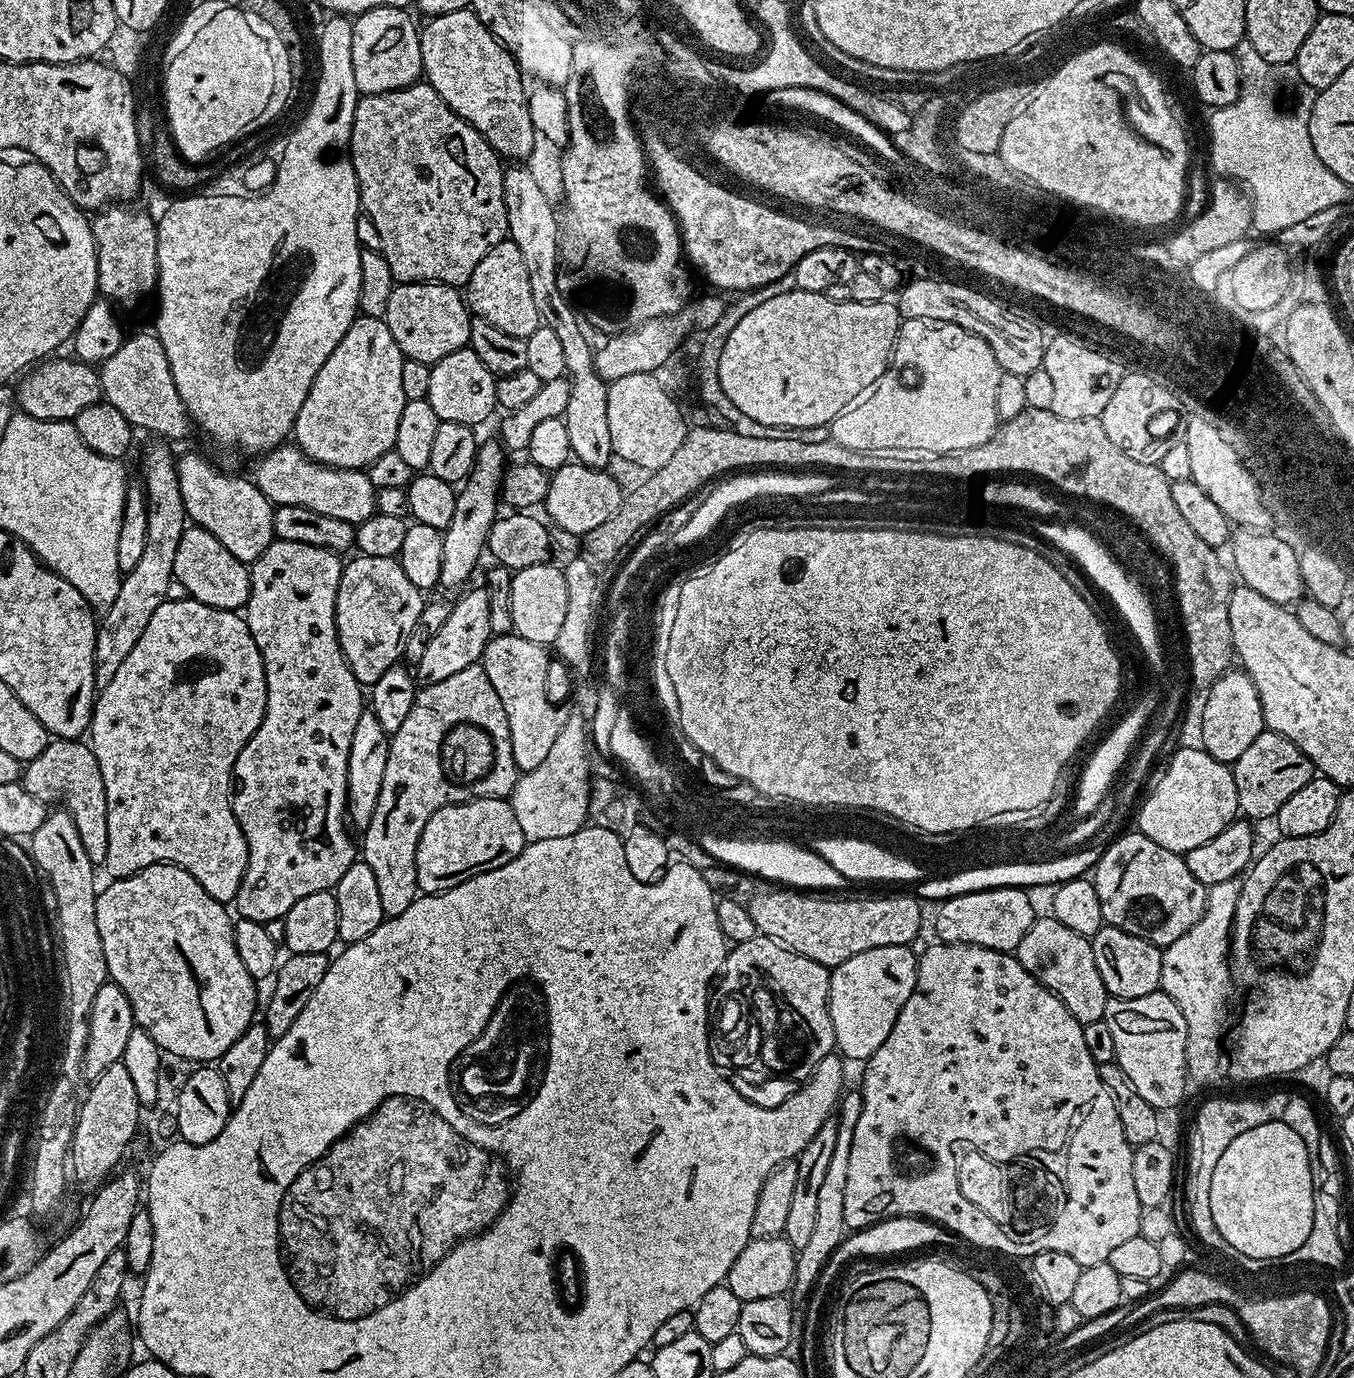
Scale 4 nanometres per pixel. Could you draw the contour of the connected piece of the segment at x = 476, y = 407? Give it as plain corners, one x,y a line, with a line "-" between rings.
465,346
454,350
454,354
446,354
446,358
431,365
431,369
428,401
430,406
434,406
434,414
438,414
441,421
479,426
492,411
497,411
497,377
486,370
486,366
482,366
482,361
472,348

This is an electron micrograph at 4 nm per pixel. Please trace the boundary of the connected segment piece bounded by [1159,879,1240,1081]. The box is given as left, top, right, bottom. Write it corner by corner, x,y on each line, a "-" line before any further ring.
1240,880
1218,882
1208,888
1208,897
1202,918
1178,938
1178,942
1170,942
1161,951
1162,974
1160,975
1159,991
1165,992
1182,1010
1182,1018
1186,1018
1186,1062
1188,1075
1193,1081
1208,1080
1216,1072
1220,1064
1220,1035
1224,1032
1224,1019
1228,1016
1228,999
1232,996
1234,979
1230,963
1230,945
1232,942
1232,919
1238,906

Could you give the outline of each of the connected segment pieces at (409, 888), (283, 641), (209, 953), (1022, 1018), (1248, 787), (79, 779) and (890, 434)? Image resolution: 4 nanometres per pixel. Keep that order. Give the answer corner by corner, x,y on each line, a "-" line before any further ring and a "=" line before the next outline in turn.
483,663
466,666
466,670
458,670
458,674
453,674
442,682
423,685
417,691
414,706
410,706
410,714
406,714
402,726
391,733
386,775
382,777
378,806
374,806
370,826
362,830
362,860
370,866
378,882
378,894
385,917
402,914
406,906
416,901
418,838
422,838
426,822
434,818
437,810
442,806
478,798
511,797
517,779
518,769
514,754
510,751
510,726
506,722
506,710
502,710
502,702
498,699
494,686
490,686
490,678
486,678
=
273,539
272,545
250,565
250,594
248,602
243,609
242,615
248,621
248,629
262,654
262,666
266,674
266,710
258,730
242,746
242,754
238,754
238,762
234,766
232,775
234,787
230,797
232,813
246,838
248,847
248,861
246,862
246,874
242,878
242,886
238,886
238,894
234,901
234,908
245,920
253,920
259,924
266,924
271,919
282,919
298,902
298,898
306,898
306,894
318,894
335,889
337,882
350,870
350,866
357,859
358,848
352,845
348,837
349,825
346,823
346,809
348,806
348,791
346,790
346,770
348,755
350,754
350,742
354,739
354,726
358,726
358,718
366,711
366,696
362,693
362,686
354,678
350,666
340,649
338,642
338,630
336,629
336,595
338,594
338,582
344,573
344,564
337,553
326,550
322,546
306,546
306,542
286,542
285,540
=
151,864
142,870
138,870
132,876
121,876
113,879
112,884
108,884
99,889
96,898
96,917
98,918
98,934
102,934
102,950
106,954
106,966
108,967
108,978
111,983
117,984
122,990
122,994
126,994
126,998
130,998
130,1010
132,1011
132,1019
135,1027
141,1028
157,1043
160,1047
161,1053
169,1056
177,1056
180,1060
200,1060
196,1062
216,1062
219,1061
222,1054
226,1054
226,1050
230,1050
230,1046
234,1046
234,1042
238,1042
238,1038
242,1038
242,1034
254,1022
255,1014
258,1012
258,1004
256,1008
256,988
258,988
257,981
253,980
252,975
246,970
246,966
242,966
242,958
238,958
238,946
234,946
234,930
232,929
234,923
234,916
225,905
218,903
214,898
210,898
210,894
206,894
206,890
202,890
202,886
198,886
198,882
188,873
184,868
179,868
177,864
=
932,942
932,945
923,953
919,953
916,962
916,981
914,990
910,998
906,998
906,1006
898,1014
898,1022
894,1022
894,1030
890,1030
890,1035
886,1037
886,1042
874,1050
872,1057
863,1065
864,1085
859,1085
859,1092
862,1094
862,1114
858,1117
858,1126
854,1126
854,1146
850,1146
850,1167
848,1180
846,1182
846,1222
849,1229
859,1230
868,1228
882,1220
896,1216
923,1217
925,1220
933,1221
943,1226
949,1233
963,1232
964,1236
969,1236
972,1240
980,1241
982,1244
991,1244
997,1248
1008,1249
1016,1256
1032,1257
1042,1250
1059,1250
1062,1254
1070,1254
1074,1262
1078,1262
1081,1268
1107,1264
1110,1254
1119,1244
1128,1241
1130,1238
1140,1235
1140,1213
1142,1211
1138,1202
1138,1193
1134,1187
1134,1158
1132,1157
1133,1146
1126,1142
1126,1134
1122,1134
1122,1122
1118,1118
1118,1106
1110,1094
1110,1090
1102,1082
1100,1077
1100,1065
1090,1058
1090,1050
1086,1046
1086,1037
1082,1034
1084,1025
1066,1010
1066,1006
1054,993
1038,978
1029,974
1020,961
1011,952
999,952
990,950
982,946
970,946
969,944
945,944
943,942
=
1267,730
1258,734
1254,742
1250,742
1242,758
1238,758
1235,764
1231,765
1231,769
1234,786
1238,790
1240,812
1252,822
1271,821
1282,802
1302,790
1302,786
1306,786
1306,782
1310,782
1314,775
1310,758
1306,758
1306,754
1302,754
1302,750
1294,746
1294,742
=
77,738
69,741
55,741
53,751
58,751
58,756
48,752
38,754
36,760
27,761
22,768
22,785
28,792
35,793
40,780
48,783
48,792
52,796
61,796
64,799
63,807
74,818
74,826
78,826
78,834
82,838
82,846
86,846
86,858
94,866
103,865
106,858
108,835
106,834
106,782
102,782
102,770
98,770
98,758
94,750
83,739
=
934,318
901,319
891,363
912,367
919,376
917,384
905,388
899,375
885,375
867,395
832,419
830,438
834,442
846,446
846,450
859,452
933,452
935,456
941,456
982,446
996,433
996,403
1002,369
998,358
994,358
994,350
990,350
978,334
962,330
962,326
954,322
938,322

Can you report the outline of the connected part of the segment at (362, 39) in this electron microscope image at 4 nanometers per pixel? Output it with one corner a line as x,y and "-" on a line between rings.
375,8
352,20
352,61
357,93
365,96
410,87
421,79
420,28
403,8

